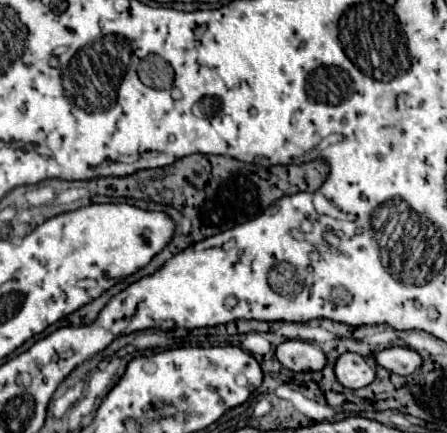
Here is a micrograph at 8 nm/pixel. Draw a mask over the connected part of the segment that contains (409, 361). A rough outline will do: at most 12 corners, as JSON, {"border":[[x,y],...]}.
{"border":[[408,347],[372,353],[376,363],[396,375],[410,375],[422,357]]}

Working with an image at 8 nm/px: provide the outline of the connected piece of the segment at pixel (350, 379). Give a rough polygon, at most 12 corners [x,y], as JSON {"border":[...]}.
{"border":[[356,353],[340,355],[334,373],[346,389],[374,381],[374,369]]}

